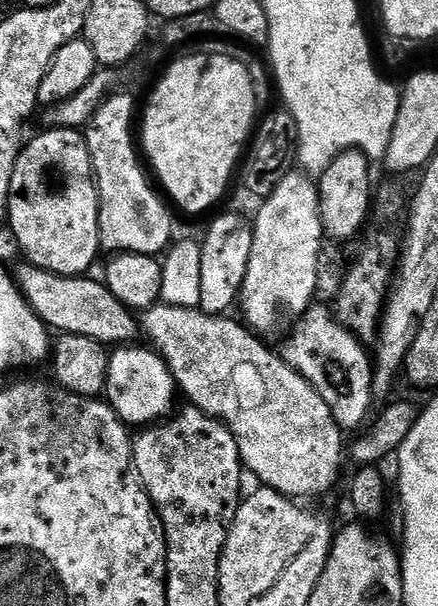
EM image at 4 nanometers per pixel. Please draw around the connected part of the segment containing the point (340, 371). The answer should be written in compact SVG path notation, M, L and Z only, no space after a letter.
M320 302L314 303L297 317L289 337L279 347L281 359L286 360L294 370L327 402L337 425L342 430L357 428L365 419L370 419L373 408L373 365L374 361L365 353L362 341L347 331Z

